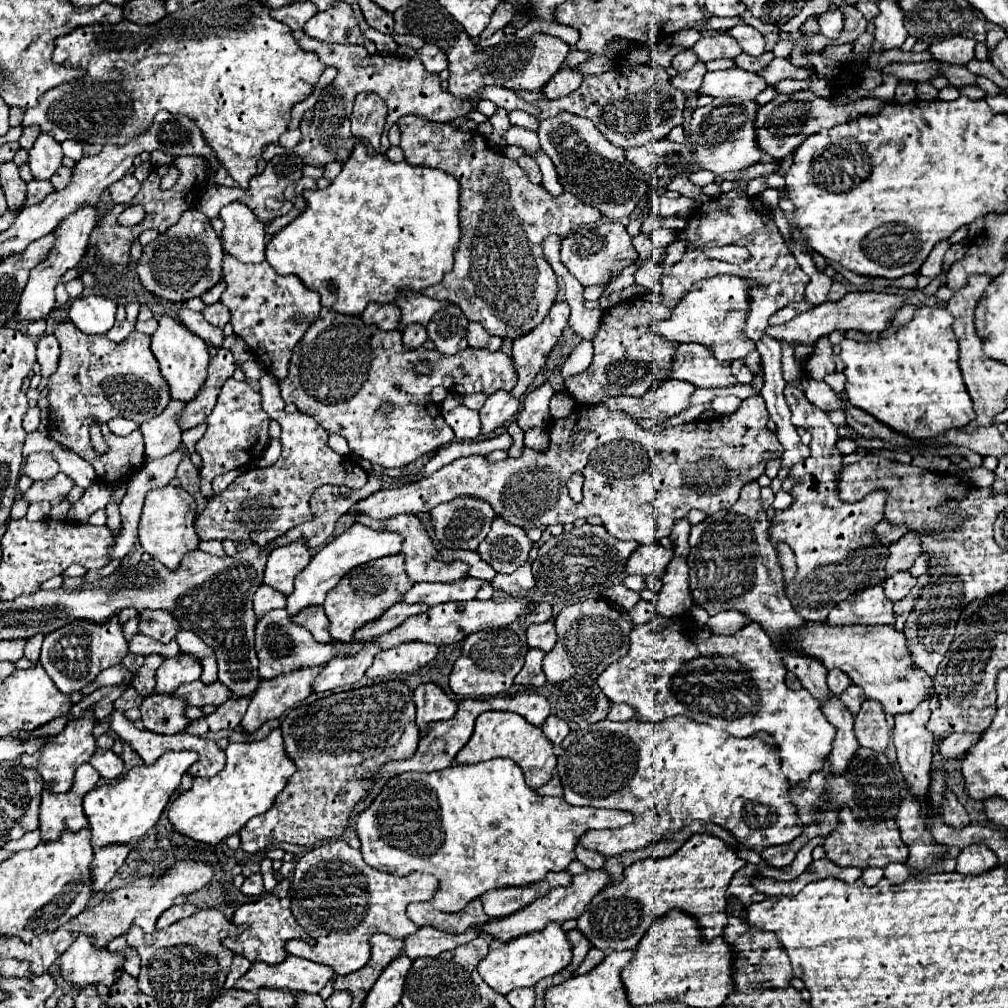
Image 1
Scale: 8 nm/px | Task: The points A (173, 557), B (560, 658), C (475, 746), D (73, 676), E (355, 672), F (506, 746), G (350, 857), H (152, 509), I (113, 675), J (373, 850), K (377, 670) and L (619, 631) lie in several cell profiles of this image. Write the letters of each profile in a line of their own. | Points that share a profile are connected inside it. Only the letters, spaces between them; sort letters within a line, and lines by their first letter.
A H
B L
C F
D
E
G
I
J
K

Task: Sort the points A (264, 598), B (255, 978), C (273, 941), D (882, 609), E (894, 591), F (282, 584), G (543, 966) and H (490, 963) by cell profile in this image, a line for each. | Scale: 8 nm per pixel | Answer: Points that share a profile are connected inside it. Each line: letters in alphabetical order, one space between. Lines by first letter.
A
B
C
D
E
F
G H

